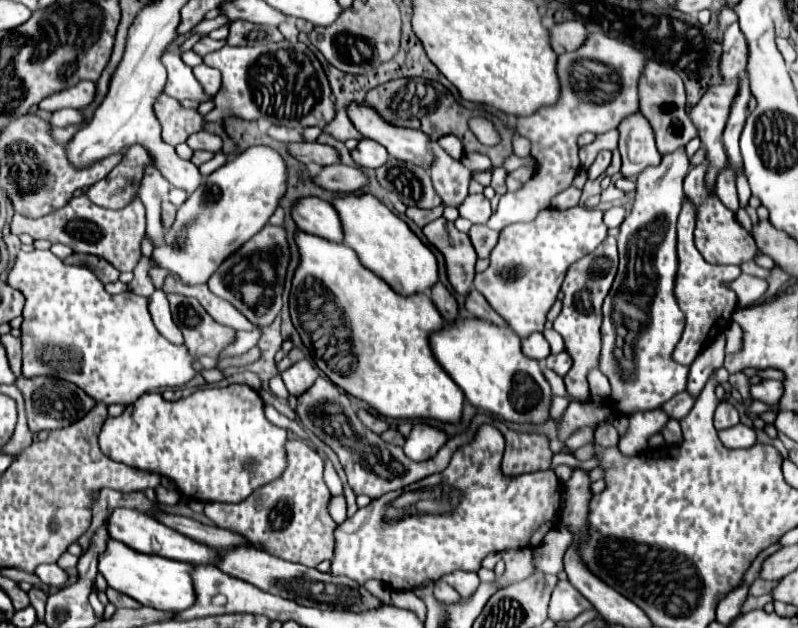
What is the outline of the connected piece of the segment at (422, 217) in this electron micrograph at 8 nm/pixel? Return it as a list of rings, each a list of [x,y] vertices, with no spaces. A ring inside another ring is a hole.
[[[443,204],[441,206],[437,206],[437,208],[431,208],[431,210],[421,210],[421,208],[407,208],[407,218],[411,218],[419,228],[423,228],[425,224],[429,224],[429,222],[433,222],[433,220],[437,220],[437,218],[441,218],[441,214],[443,214]]]

